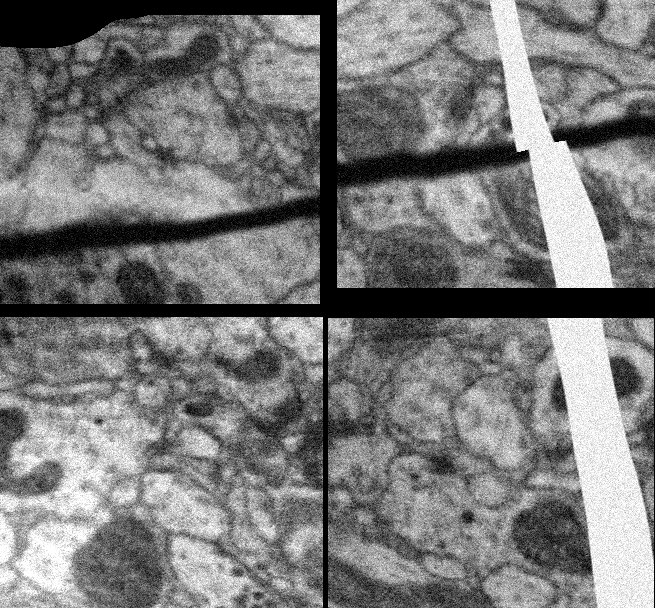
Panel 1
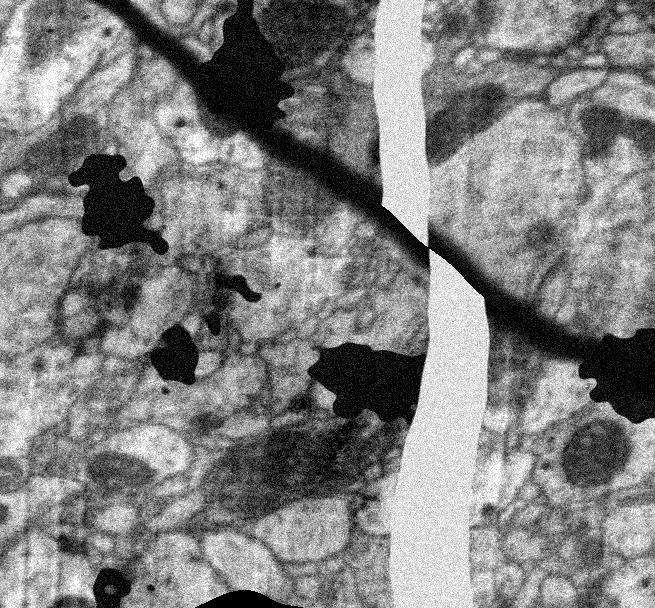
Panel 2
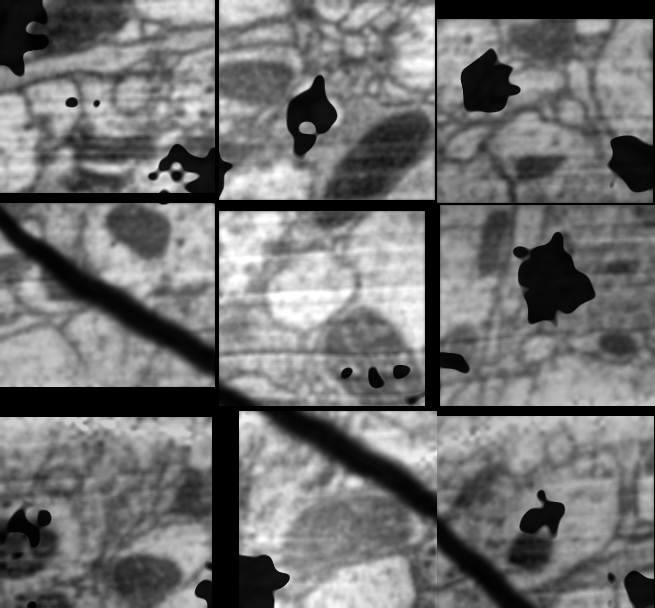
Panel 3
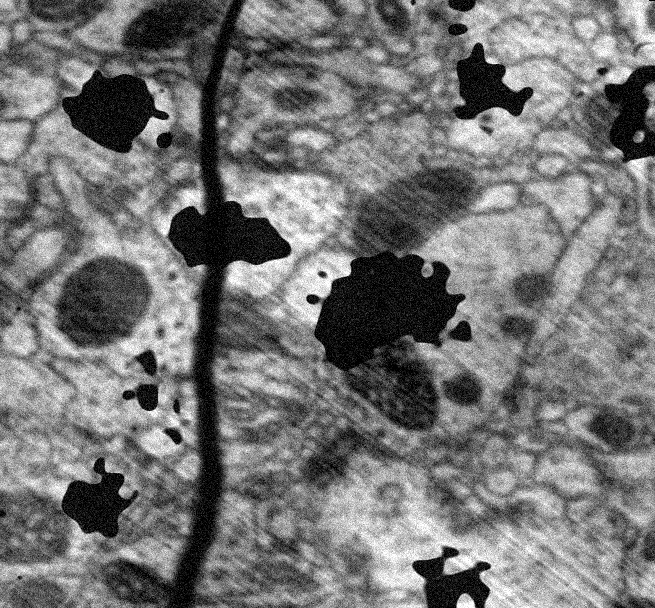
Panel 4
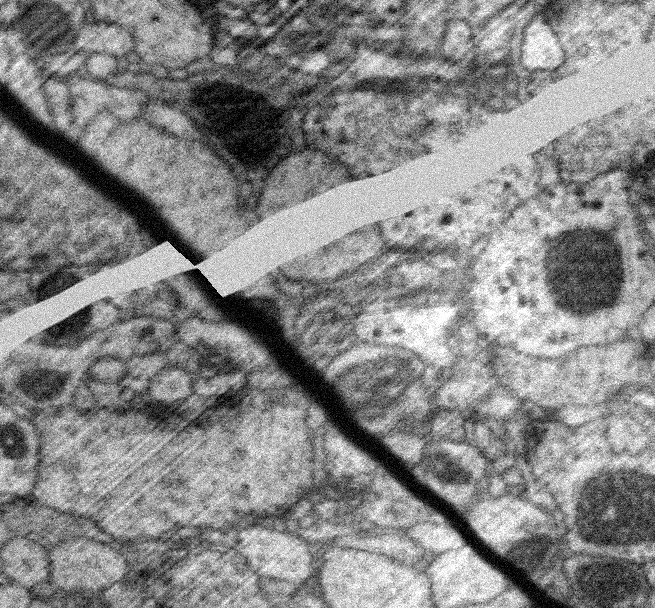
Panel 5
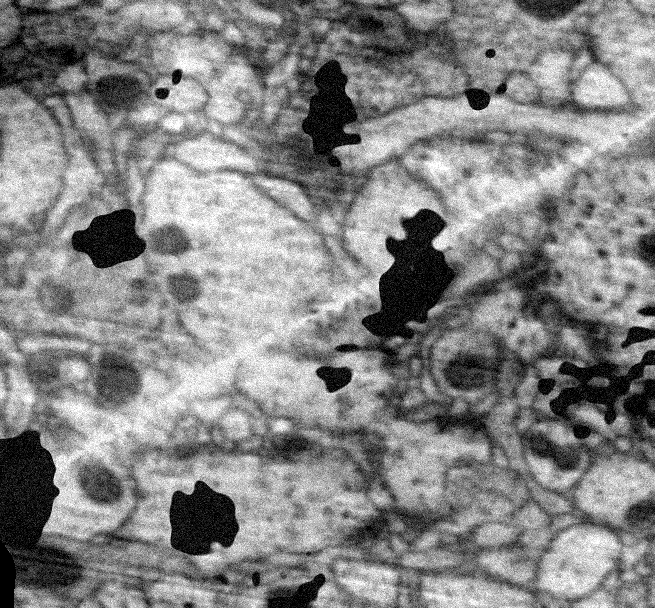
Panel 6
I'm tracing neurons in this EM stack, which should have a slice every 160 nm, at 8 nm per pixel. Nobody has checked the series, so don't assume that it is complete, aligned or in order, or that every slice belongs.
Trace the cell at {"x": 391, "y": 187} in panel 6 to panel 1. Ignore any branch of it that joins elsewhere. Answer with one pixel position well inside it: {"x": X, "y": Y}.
{"x": 317, "y": 322}

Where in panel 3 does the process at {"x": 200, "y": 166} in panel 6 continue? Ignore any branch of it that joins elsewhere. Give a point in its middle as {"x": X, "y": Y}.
{"x": 542, "y": 160}

